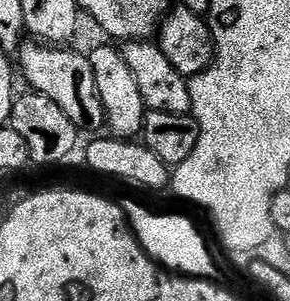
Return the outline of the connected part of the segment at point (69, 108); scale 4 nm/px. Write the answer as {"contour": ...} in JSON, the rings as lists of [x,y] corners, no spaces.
{"contour":[[[29,39],[20,46],[21,67],[19,63],[19,73],[25,76],[25,81],[30,90],[35,93],[42,93],[47,99],[59,103],[59,111],[71,119],[71,123],[77,125],[78,130],[106,128],[105,108],[103,99],[99,99],[99,87],[95,83],[95,71],[91,67],[88,56],[83,52],[72,53],[69,47],[54,47],[52,44],[42,43],[39,40]]]}

